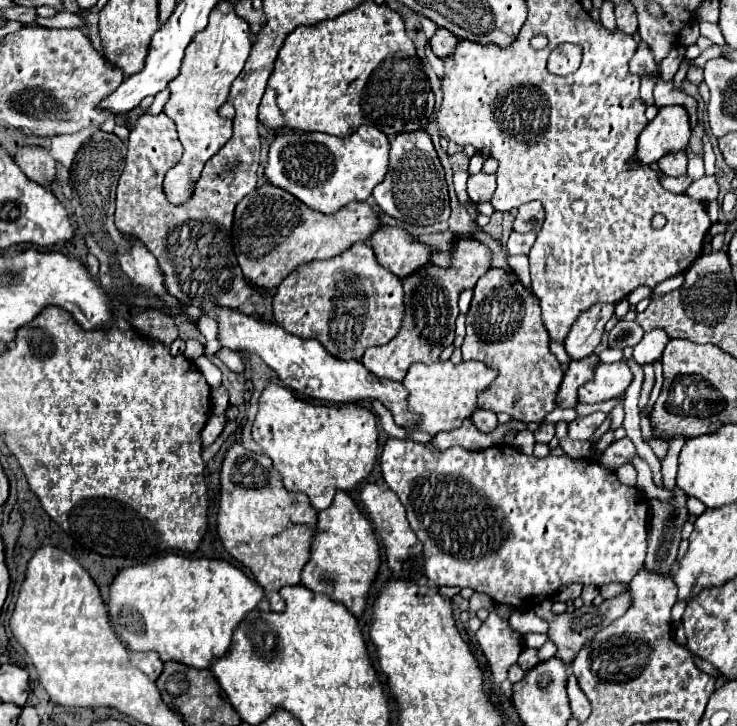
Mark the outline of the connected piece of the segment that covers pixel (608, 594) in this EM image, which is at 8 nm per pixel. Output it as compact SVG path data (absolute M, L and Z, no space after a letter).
M610 583L600 587L600 594L604 599L611 599L626 590L627 585L624 583Z

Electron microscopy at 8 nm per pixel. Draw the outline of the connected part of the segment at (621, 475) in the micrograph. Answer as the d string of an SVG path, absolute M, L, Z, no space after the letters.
M626 464L626 466L620 466L616 470L616 476L622 484L628 484L628 486L634 486L636 484L636 468L632 464Z

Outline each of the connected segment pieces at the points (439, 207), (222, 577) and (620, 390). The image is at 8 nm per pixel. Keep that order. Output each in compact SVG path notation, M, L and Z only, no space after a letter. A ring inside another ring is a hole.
M424 128L414 130L414 132L400 132L390 140L388 174L384 176L384 182L380 182L372 190L372 196L386 214L390 214L392 218L404 220L408 224L430 226L430 224L448 220L450 200L448 200L448 188L446 188L446 180L444 180L444 168L434 150L432 138ZM414 148L416 148L416 168L414 168ZM416 188L418 188L418 192L428 190L426 206L424 206L424 200L418 198L418 214L416 214Z
M166 554L122 568L110 582L108 594L112 628L130 650L154 650L162 662L176 660L192 668L208 668L212 658L228 650L234 628L246 612L256 608L264 590L222 558Z
M624 360L614 362L614 364L604 364L600 362L596 366L596 376L594 380L586 382L578 390L578 400L582 404L598 404L604 400L618 398L626 392L626 388L632 382L632 372Z

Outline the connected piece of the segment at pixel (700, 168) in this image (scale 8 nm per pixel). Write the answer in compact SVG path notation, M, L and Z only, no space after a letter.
M686 150L686 154L688 154L688 176L696 182L704 176L704 162L696 154L692 154L690 150Z

